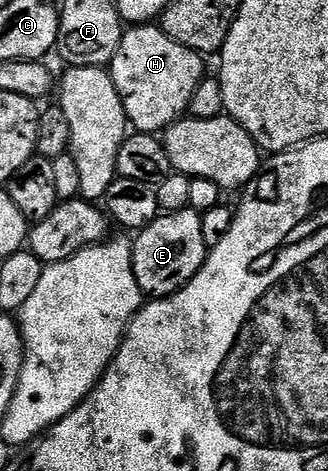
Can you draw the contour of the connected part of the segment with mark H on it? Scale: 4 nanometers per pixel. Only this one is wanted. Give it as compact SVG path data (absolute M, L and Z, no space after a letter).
M153 23L127 27L108 71L122 99L129 127L138 134L158 134L183 119L196 86L204 78L202 60L199 53L168 38Z

